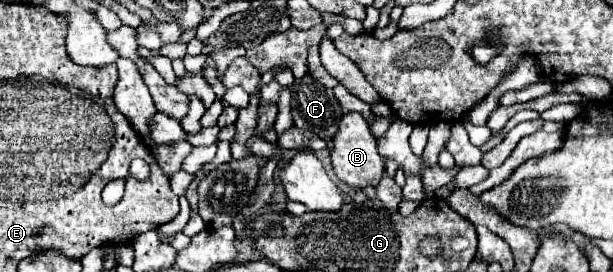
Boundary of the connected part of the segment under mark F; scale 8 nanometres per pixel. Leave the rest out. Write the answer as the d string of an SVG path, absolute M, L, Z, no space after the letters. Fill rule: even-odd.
M310 76L294 80L292 92L292 116L300 130L310 130L320 138L332 138L336 134L342 110L334 92L322 88L322 84Z

